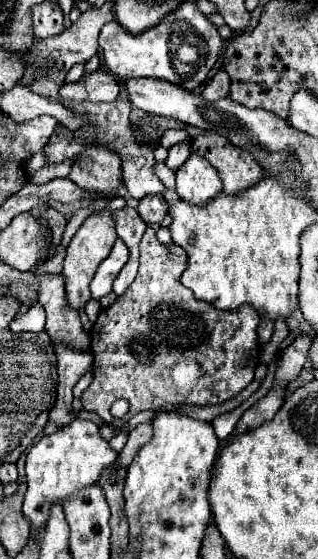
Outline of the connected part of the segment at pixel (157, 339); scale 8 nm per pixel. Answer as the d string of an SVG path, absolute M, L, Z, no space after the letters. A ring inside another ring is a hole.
M153 228L145 230L139 252L141 264L135 282L115 304L99 312L91 328L93 382L81 396L85 410L99 414L103 422L117 430L141 410L161 410L165 404L223 404L251 384L255 368L261 362L257 342L259 314L251 304L243 304L231 312L195 300L193 292L181 284L187 254L173 242L161 244ZM185 356L193 356L201 366L201 378L193 388L179 388L169 376L171 366ZM119 398L125 398L131 406L129 414L121 420L109 412L111 404Z

